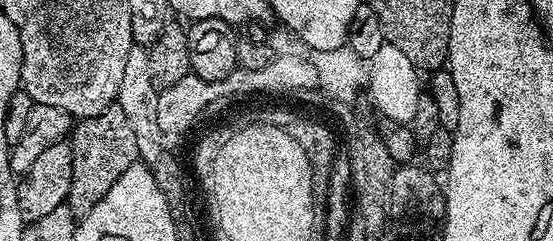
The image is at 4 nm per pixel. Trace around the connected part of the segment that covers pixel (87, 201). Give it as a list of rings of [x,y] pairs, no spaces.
[[[111,105],[96,117],[75,122],[68,142],[72,149],[72,189],[68,206],[75,220],[80,220],[88,217],[88,213],[108,197],[108,189],[116,185],[120,173],[124,173],[128,165],[139,162],[136,133],[132,133],[132,121],[124,117],[117,105]]]

